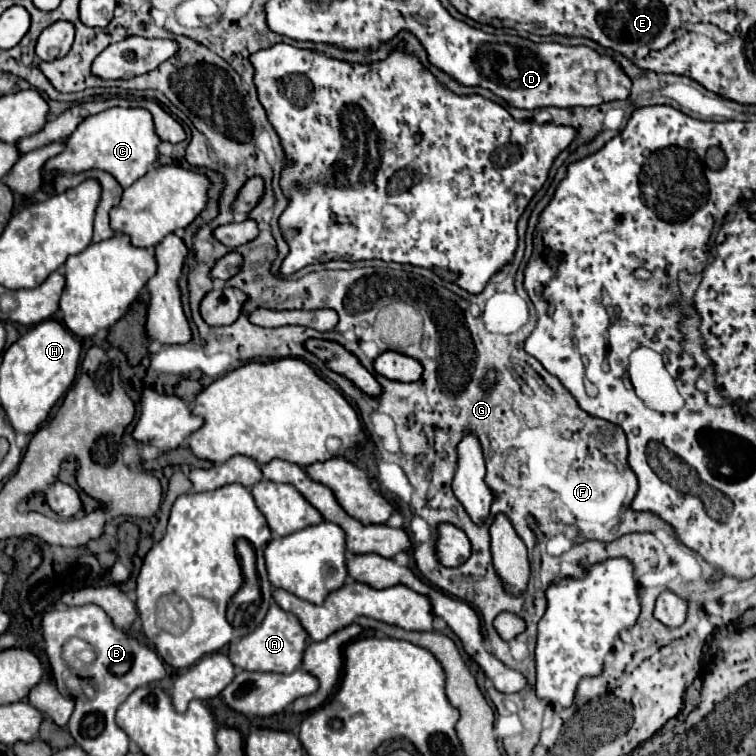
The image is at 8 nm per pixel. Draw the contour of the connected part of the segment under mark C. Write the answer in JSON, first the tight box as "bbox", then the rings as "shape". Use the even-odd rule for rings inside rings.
{"bbox":[43,108,159,188],"shape":[[[109,108],[91,118],[85,118],[75,132],[65,140],[65,150],[47,160],[43,170],[47,172],[85,172],[85,170],[105,170],[123,188],[139,180],[149,166],[157,160],[159,136],[153,130],[153,118],[145,108]]]}

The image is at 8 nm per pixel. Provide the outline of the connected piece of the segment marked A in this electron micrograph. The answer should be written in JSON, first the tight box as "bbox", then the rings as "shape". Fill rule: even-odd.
{"bbox":[227,602,309,674],"shape":[[[273,602],[265,620],[261,622],[261,626],[255,632],[243,636],[241,640],[231,642],[227,656],[231,658],[231,664],[241,670],[291,674],[301,666],[301,658],[303,658],[303,650],[307,648],[307,642],[309,642],[309,636],[303,630],[303,626],[299,624],[299,620],[295,618],[295,614],[281,610]]]}

